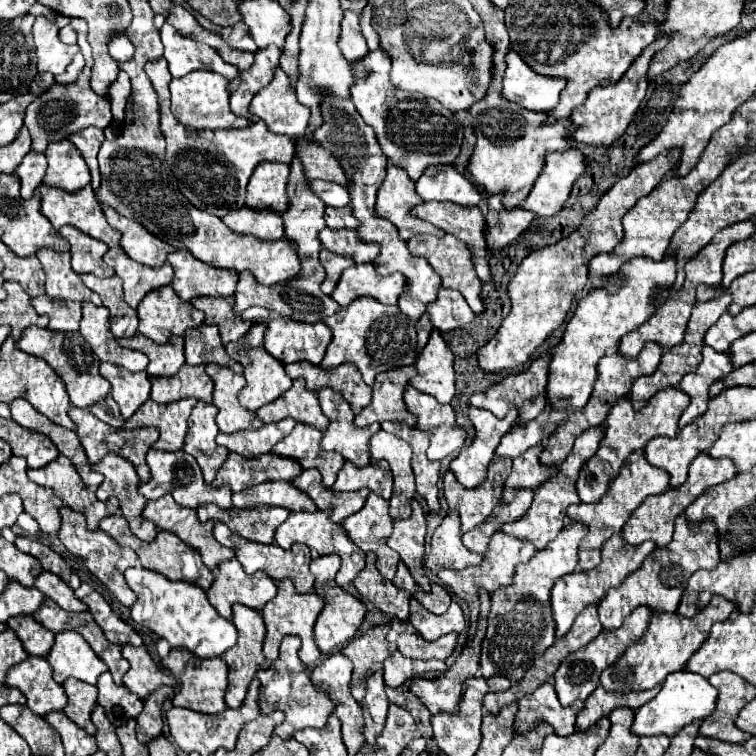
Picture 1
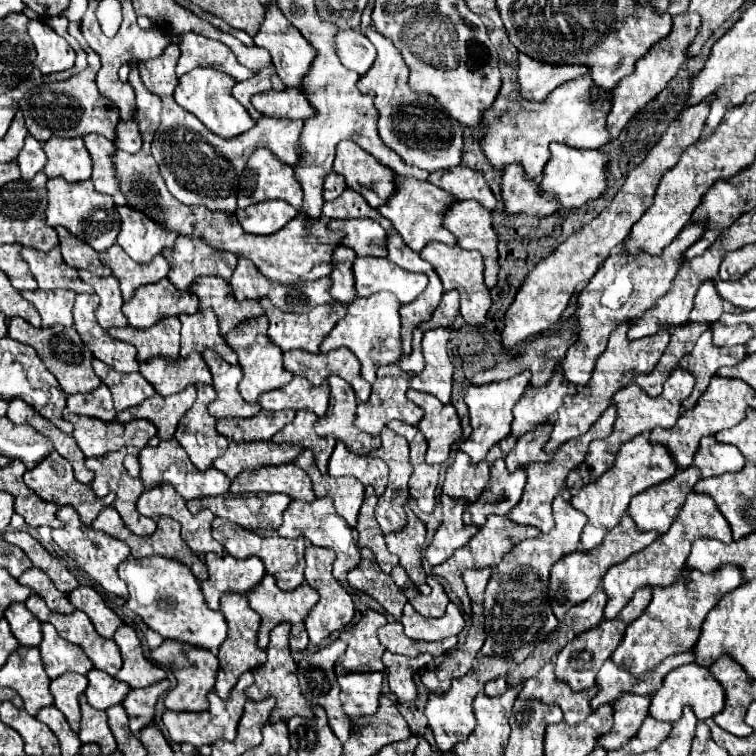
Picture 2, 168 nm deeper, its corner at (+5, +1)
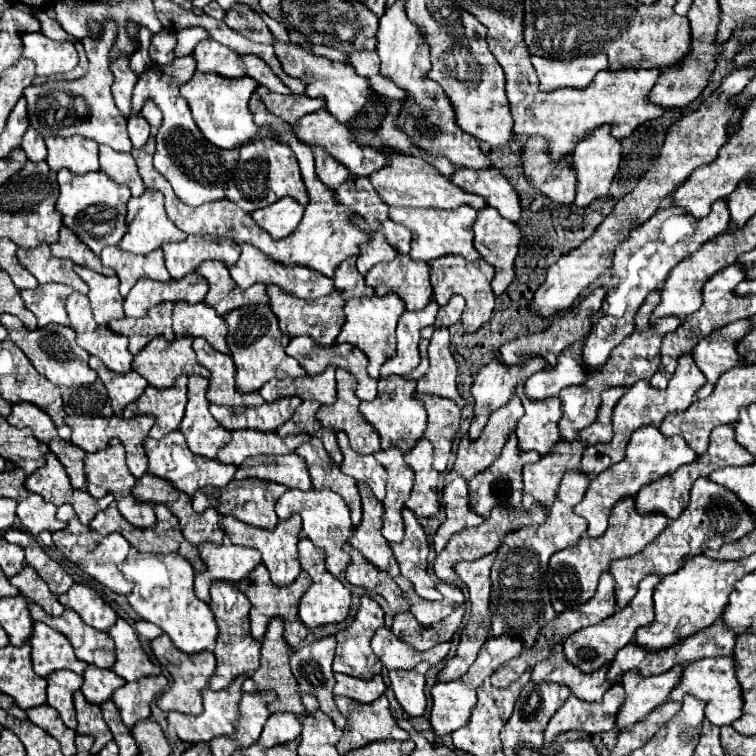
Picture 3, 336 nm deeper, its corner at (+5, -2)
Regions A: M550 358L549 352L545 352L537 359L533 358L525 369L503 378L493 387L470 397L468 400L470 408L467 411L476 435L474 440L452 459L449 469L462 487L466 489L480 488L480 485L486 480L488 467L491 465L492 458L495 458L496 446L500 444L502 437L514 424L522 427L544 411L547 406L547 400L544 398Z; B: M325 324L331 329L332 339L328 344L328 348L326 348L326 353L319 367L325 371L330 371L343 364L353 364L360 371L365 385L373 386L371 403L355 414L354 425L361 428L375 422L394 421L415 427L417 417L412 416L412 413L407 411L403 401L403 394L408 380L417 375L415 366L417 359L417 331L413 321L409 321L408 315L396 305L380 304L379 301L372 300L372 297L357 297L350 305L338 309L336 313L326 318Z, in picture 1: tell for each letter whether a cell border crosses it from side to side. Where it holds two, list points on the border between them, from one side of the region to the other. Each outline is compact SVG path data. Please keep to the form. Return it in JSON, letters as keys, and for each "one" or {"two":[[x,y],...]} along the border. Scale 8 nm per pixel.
{"A":{"two":[[470,407],[486,408],[498,417],[514,410],[516,423]]},"B":{"two":[[414,366],[405,365],[383,370],[374,378],[373,385]]}}

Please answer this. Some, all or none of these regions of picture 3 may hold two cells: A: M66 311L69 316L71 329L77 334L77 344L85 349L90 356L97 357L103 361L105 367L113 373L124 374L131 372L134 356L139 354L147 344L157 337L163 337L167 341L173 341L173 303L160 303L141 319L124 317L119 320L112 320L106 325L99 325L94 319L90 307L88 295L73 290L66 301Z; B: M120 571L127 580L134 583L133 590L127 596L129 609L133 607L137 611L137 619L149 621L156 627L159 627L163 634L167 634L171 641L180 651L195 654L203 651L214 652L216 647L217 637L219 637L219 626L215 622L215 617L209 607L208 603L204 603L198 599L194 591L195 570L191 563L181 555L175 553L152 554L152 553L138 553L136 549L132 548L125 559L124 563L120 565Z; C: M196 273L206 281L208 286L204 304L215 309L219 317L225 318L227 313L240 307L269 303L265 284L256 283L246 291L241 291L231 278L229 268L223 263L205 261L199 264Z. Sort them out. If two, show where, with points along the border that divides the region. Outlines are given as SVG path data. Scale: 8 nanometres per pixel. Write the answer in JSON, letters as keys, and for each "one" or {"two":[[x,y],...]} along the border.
{"A":{"two":[[107,326],[127,339],[127,349],[134,355]]},"B":"one","C":"one"}

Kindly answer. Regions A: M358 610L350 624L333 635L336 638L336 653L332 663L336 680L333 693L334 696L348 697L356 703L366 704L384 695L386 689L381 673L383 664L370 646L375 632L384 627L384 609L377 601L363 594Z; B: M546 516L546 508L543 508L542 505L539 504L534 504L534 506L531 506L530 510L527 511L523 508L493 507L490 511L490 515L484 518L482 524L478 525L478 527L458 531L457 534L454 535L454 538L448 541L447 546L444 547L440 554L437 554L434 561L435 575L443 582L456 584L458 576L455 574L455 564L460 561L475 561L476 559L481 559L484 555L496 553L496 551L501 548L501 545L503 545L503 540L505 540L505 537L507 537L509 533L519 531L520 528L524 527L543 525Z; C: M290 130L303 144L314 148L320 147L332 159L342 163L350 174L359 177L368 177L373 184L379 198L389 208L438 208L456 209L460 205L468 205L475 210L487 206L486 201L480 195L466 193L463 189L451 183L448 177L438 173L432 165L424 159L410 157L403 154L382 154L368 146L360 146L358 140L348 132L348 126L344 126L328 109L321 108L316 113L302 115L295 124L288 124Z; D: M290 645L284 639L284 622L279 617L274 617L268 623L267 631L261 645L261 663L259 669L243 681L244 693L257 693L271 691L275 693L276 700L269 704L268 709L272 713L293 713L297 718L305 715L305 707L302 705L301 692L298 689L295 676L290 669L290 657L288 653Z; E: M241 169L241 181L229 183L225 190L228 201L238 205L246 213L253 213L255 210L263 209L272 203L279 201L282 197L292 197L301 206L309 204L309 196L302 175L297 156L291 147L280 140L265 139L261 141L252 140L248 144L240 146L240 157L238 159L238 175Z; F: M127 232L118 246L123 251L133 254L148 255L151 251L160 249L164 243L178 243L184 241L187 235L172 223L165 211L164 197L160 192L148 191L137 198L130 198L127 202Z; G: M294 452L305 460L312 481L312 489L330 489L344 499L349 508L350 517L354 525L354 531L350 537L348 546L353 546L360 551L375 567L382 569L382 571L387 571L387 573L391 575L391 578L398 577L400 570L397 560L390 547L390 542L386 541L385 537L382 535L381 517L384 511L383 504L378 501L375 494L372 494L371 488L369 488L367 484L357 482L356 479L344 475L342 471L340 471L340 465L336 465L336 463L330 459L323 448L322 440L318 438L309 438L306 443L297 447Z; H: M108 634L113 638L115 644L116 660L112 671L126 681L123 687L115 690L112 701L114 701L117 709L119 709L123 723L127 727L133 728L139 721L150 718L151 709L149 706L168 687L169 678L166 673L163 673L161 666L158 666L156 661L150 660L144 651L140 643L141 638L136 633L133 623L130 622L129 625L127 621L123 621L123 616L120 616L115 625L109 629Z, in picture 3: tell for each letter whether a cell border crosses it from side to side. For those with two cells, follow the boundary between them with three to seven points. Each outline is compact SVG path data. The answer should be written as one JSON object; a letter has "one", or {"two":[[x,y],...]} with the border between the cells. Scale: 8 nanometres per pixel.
{"A":{"two":[[335,674],[341,672],[361,678],[370,678],[376,674],[381,675]]},"B":"one","C":{"two":[[386,154],[385,164],[367,176]]},"D":"one","E":"one","F":"one","G":{"two":[[358,482],[356,487],[361,501],[361,519],[354,527]]},"H":{"two":[[162,673],[144,677],[126,682]]}}

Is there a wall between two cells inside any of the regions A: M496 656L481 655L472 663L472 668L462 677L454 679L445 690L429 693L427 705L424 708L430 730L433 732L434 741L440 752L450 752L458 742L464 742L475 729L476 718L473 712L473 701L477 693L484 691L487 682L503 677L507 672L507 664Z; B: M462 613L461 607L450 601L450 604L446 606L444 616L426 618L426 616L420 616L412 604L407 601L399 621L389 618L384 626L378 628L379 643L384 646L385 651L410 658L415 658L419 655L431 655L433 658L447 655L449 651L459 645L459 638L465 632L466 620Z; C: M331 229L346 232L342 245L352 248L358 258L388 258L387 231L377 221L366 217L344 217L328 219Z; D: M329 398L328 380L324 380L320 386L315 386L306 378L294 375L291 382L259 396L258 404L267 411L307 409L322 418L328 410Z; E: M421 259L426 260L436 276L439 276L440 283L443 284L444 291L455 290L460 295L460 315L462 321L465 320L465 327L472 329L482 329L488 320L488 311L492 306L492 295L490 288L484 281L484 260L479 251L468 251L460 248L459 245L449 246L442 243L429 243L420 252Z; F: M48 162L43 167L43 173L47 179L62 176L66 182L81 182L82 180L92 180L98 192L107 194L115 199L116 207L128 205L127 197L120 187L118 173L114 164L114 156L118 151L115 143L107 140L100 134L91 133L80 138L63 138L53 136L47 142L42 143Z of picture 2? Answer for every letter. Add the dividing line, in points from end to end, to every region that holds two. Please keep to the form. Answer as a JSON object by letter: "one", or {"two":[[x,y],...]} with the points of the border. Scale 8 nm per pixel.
{"A":"one","B":{"two":[[398,621],[402,626],[402,631],[412,639],[433,641],[450,635],[459,636]]},"C":"one","D":"one","E":"one","F":{"two":[[82,137],[81,139],[92,161],[90,179]]}}

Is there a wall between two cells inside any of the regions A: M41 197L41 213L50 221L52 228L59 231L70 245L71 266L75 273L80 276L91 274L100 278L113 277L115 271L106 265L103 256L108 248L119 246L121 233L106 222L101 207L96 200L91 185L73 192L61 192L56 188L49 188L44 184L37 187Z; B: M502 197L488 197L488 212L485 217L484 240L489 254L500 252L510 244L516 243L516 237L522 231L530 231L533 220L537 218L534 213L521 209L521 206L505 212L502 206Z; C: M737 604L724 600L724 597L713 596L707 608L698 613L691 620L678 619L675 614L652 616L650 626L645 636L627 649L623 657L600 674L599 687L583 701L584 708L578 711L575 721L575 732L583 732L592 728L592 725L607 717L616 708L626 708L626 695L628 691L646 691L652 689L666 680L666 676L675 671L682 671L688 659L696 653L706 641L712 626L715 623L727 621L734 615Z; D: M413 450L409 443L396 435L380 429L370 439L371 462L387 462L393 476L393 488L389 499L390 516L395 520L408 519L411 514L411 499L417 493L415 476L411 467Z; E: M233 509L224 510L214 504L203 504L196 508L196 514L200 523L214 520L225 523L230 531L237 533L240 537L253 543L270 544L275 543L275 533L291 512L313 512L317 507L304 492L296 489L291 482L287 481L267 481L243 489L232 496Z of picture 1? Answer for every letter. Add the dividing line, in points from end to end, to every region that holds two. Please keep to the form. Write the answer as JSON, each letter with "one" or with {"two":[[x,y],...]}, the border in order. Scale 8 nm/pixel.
{"A":{"two":[[59,230],[64,224],[71,224],[101,240],[108,247]]},"B":"one","C":{"two":[[599,686],[606,691],[625,693]]},"D":"one","E":{"two":[[233,508],[242,509],[258,505],[274,505],[283,506],[290,512]]}}

